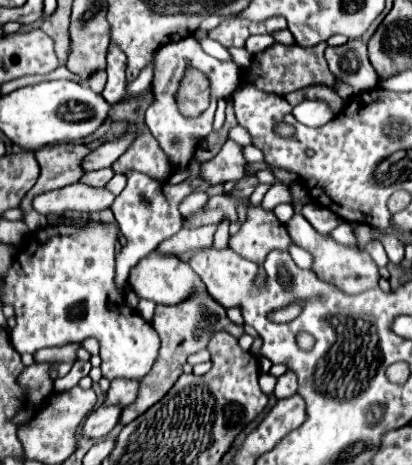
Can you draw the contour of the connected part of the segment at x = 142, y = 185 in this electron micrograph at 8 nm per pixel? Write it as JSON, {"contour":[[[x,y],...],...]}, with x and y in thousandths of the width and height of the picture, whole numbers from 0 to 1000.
{"contour":[[[306,366],[301,378],[311,383],[311,396],[301,413],[277,430],[277,469],[291,486],[291,499],[306,508],[306,529],[282,546],[282,619],[286,628],[311,624],[311,585],[330,563],[350,551],[359,551],[383,525],[413,508],[422,508],[442,490],[442,460],[432,456],[432,439],[466,413],[466,404],[451,391],[437,396],[383,396],[364,378],[350,378],[330,366]]]}

